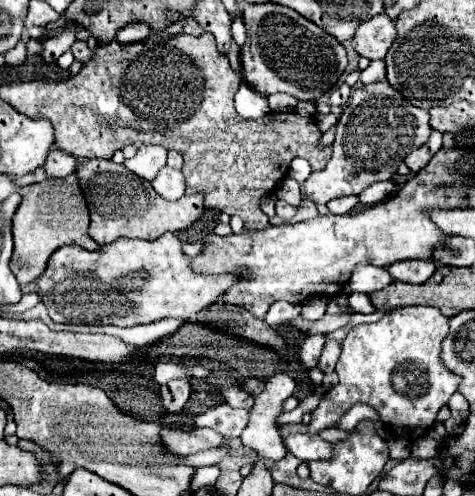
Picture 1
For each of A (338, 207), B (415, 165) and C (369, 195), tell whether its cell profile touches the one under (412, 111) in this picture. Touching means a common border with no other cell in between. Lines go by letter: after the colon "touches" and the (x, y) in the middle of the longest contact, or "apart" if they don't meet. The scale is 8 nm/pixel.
A: touches (343, 197)
B: touches (412, 150)
C: touches (372, 184)

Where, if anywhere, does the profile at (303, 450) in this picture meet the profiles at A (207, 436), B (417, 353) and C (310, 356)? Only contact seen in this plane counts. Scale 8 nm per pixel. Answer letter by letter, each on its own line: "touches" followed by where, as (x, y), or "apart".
A: apart
B: touches (301, 432)
C: apart

